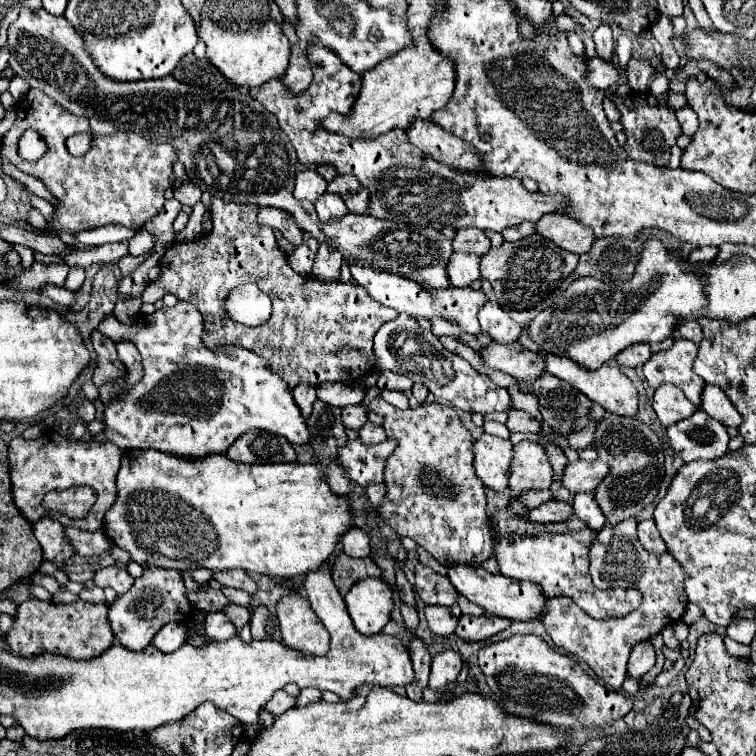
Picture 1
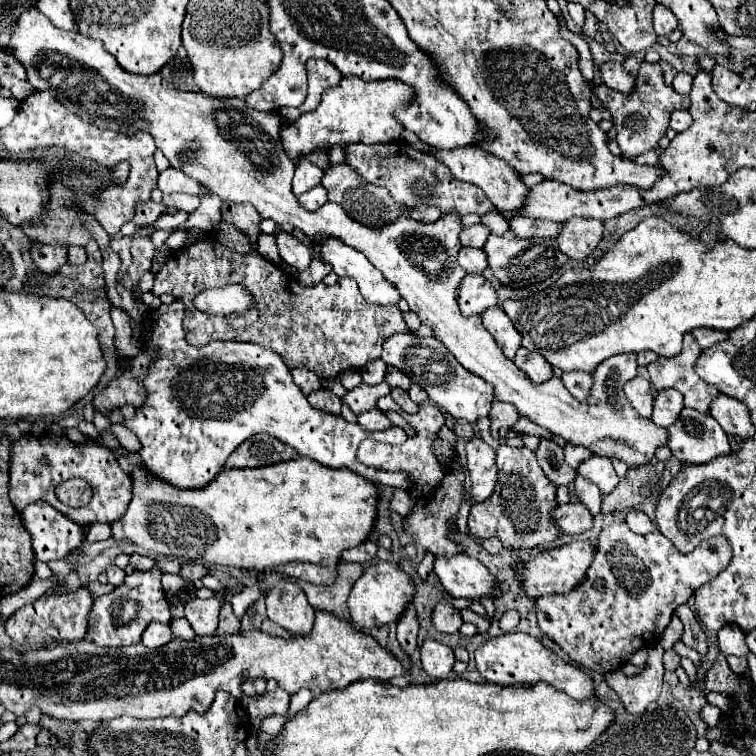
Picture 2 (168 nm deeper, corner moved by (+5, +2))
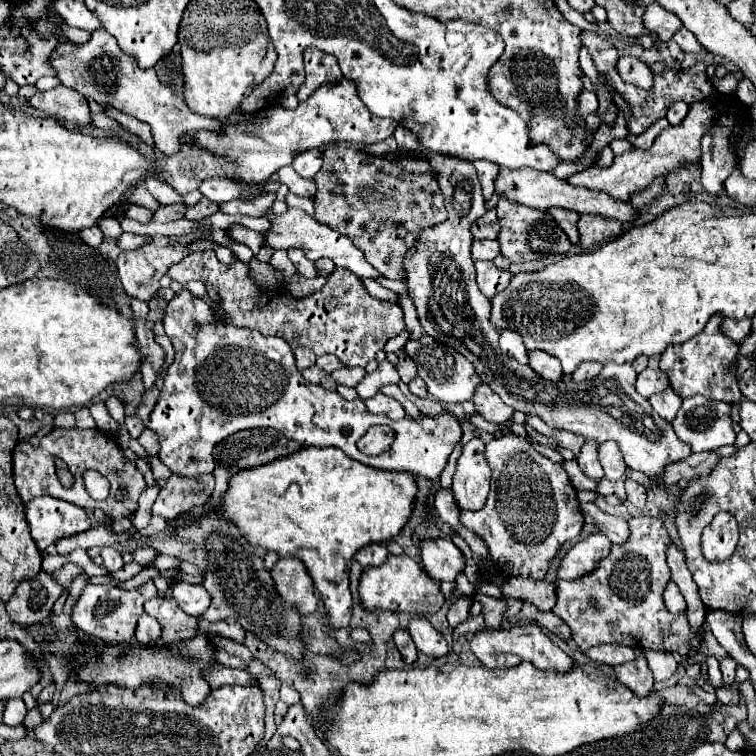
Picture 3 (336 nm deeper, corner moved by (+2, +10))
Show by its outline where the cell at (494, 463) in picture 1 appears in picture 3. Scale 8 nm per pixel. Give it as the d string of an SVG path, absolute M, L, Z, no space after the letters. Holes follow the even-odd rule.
M473 438L465 444L453 476L453 494L461 510L479 510L489 494L491 468L485 460L485 442Z

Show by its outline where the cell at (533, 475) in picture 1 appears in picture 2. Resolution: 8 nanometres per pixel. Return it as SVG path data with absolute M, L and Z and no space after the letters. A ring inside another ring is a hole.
M500 444L496 450L496 466L496 488L486 502L470 508L468 530L478 538L496 536L504 544L504 548L512 550L532 550L536 546L548 546L556 538L564 536L550 518L550 512L554 510L554 506L558 506L556 484L546 478L536 460L536 454L526 446L510 448L506 444Z

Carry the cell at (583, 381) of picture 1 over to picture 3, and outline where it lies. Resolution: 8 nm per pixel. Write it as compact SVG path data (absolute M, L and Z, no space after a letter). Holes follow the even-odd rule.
M645 368L643 372L637 374L635 386L637 386L637 392L639 392L643 398L651 398L653 394L663 392L663 390L669 386L669 380L665 378L665 372Z

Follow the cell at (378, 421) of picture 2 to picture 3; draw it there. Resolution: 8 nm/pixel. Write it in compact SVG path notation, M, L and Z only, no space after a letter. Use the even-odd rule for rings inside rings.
M375 394L373 398L365 400L365 406L369 408L371 414L383 414L383 416L387 416L387 418L391 418L391 420L401 420L401 418L405 418L403 406L401 406L397 400L389 398L389 396L383 396L383 394Z

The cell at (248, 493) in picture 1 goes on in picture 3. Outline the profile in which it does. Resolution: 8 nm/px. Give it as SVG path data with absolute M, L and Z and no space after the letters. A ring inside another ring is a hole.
M301 448L299 452L287 456L287 458L277 458L269 464L263 464L263 466L257 466L257 468L247 468L247 470L241 470L239 474L233 474L231 480L229 480L229 488L225 490L223 498L219 504L215 506L193 506L189 512L183 512L179 514L177 518L173 520L167 520L169 526L173 528L179 528L179 518L187 518L187 526L195 526L199 524L201 518L209 516L209 514L219 514L221 518L229 520L231 524L235 524L243 538L251 544L251 546L261 546L265 548L267 552L277 552L281 558L297 558L305 564L309 576L313 578L315 582L315 588L319 590L323 602L325 602L325 608L327 608L327 614L329 614L329 620L335 628L347 628L349 626L349 618L351 618L351 604L353 604L353 598L351 598L351 592L349 592L349 578L345 576L347 574L347 566L353 558L353 554L357 552L357 548L361 546L367 546L367 544L373 544L373 542L387 542L391 540L393 536L397 536L401 532L401 528L405 526L405 522L409 520L409 514L411 514L411 506L413 506L413 500L415 500L415 494L417 494L417 486L413 482L413 476L411 474L405 474L405 472L391 472L391 470L377 470L377 468L371 468L371 466L365 466L365 464L359 464L355 460L351 460L345 452L341 452L339 448Z

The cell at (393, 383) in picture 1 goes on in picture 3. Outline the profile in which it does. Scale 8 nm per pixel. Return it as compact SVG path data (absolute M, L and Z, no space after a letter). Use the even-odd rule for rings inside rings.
M397 350L397 352L387 354L387 360L397 368L399 376L401 376L401 380L403 380L405 384L409 384L409 382L417 376L417 366L415 366L415 362L413 362L403 350Z

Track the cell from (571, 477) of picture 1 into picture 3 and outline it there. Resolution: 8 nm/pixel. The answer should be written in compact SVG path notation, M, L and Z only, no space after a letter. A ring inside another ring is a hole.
M605 442L599 446L599 462L605 470L607 480L619 480L627 468L615 442Z

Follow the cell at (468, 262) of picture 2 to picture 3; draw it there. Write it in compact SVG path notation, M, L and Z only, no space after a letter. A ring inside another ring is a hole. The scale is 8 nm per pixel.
M473 240L471 258L473 260L493 260L499 254L497 240Z

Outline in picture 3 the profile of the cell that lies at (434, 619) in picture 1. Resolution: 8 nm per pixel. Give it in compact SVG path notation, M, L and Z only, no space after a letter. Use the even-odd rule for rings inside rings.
M459 598L459 600L449 608L447 618L449 618L449 624L451 624L453 628L469 616L469 606L471 606L471 600L467 600L467 598Z

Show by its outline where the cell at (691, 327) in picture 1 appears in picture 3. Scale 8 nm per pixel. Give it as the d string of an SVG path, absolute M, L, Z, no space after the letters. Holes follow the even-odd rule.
M725 318L721 324L721 332L729 336L733 342L741 342L749 334L749 330L751 330L749 318L745 318L745 322L729 322L729 318Z

